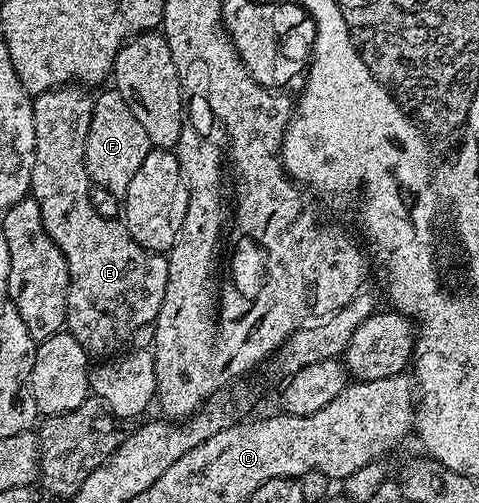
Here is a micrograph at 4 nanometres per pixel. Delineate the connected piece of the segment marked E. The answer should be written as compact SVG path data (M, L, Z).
M76 83L35 94L32 102L34 171L30 196L40 205L44 229L66 259L67 332L78 339L90 355L108 355L123 341L125 344L138 327L155 322L166 295L168 259L163 253L143 249L128 234L123 220L100 217L90 203L84 156L93 100L93 94Z

